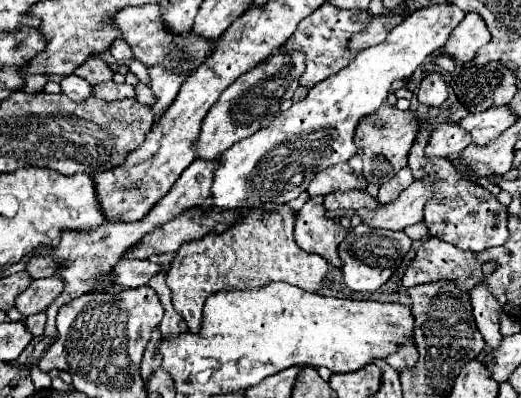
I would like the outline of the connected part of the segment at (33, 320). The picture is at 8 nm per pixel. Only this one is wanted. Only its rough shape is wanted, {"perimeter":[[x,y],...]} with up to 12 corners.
{"perimeter":[[35,313],[27,317],[27,331],[33,337],[41,337],[47,315]]}

